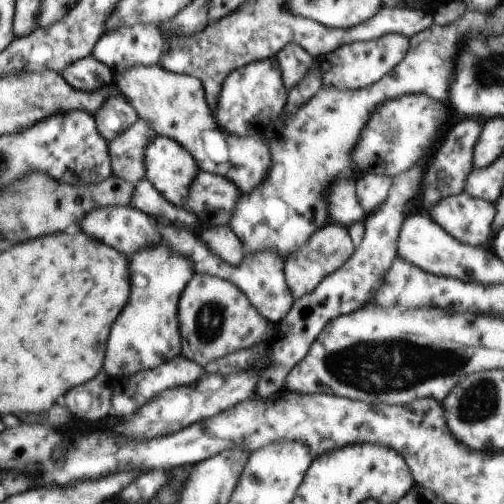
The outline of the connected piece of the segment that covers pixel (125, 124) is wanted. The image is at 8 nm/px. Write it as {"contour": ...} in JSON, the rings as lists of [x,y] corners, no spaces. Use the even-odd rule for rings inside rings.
{"contour":[[[111,94],[103,108],[95,114],[98,132],[113,141],[128,131],[140,118],[137,110],[122,94]]]}

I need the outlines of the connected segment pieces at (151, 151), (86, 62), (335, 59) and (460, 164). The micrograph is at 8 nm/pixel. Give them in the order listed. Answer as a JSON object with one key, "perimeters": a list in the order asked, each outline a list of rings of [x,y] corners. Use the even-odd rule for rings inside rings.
{"perimeters":[[[[158,135],[152,144],[146,147],[145,165],[147,166],[147,178],[154,185],[154,188],[171,205],[188,208],[187,199],[191,185],[195,182],[200,170],[194,156],[178,141]]],[[[92,53],[70,67],[61,75],[75,88],[83,91],[95,91],[114,82],[114,73]]],[[[386,33],[374,40],[354,41],[345,44],[318,59],[319,74],[323,80],[323,86],[351,91],[368,88],[386,76],[396,64],[400,64],[404,60],[408,46],[410,46],[410,39],[398,33]]],[[[463,118],[458,120],[458,124],[450,132],[446,132],[444,142],[438,146],[436,154],[430,158],[426,176],[422,180],[423,212],[430,211],[435,204],[446,197],[464,192],[463,188],[468,173],[473,168],[474,144],[482,132],[482,126],[484,126],[484,122],[478,118]]]]}

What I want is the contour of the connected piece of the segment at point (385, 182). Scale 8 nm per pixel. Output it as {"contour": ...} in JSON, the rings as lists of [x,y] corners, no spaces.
{"contour":[[[366,172],[355,180],[358,202],[368,215],[378,210],[378,206],[387,199],[386,196],[389,195],[390,189],[390,178],[384,174]]]}

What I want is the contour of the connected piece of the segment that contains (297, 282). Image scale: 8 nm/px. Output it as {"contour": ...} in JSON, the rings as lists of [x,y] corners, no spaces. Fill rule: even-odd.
{"contour":[[[328,222],[324,228],[314,232],[314,236],[306,242],[306,248],[299,248],[288,256],[284,264],[285,281],[289,286],[294,298],[302,298],[305,294],[312,292],[324,278],[338,270],[352,256],[355,244],[351,239],[349,229],[342,224]]]}

